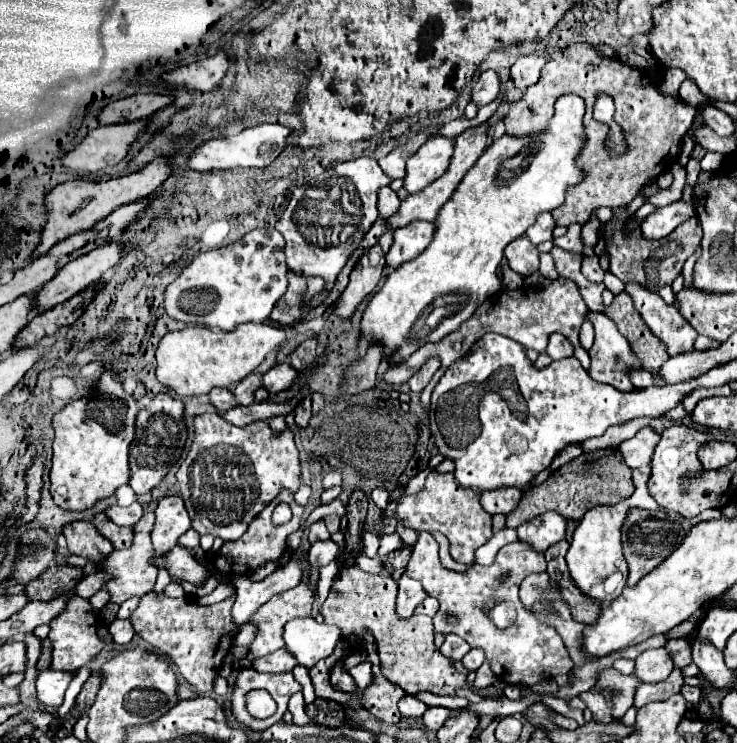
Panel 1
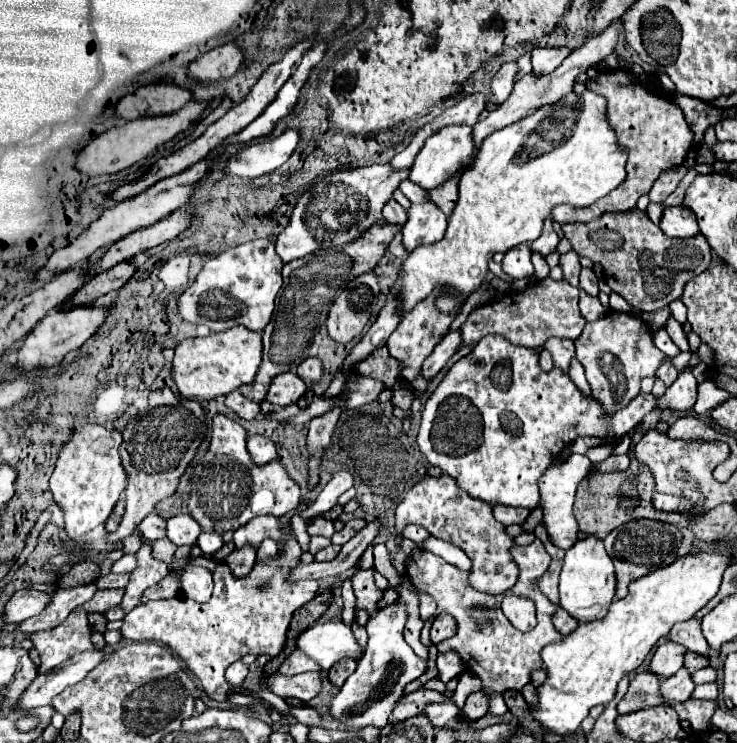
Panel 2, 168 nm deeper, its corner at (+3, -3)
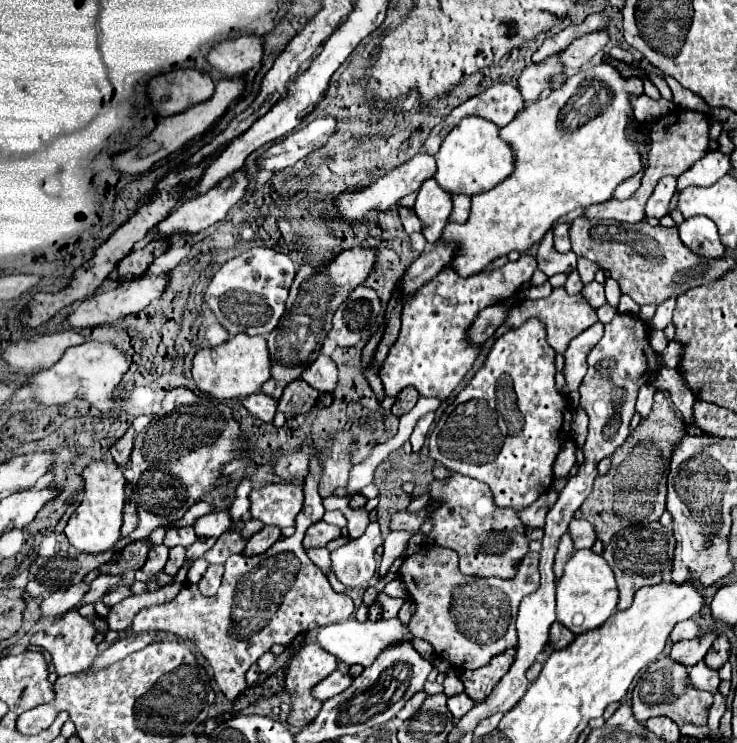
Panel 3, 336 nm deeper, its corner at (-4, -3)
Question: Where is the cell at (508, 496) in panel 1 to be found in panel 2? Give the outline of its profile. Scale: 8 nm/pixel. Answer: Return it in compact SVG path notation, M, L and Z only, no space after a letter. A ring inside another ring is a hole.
M495 505L493 507L493 515L499 523L503 525L513 525L513 523L519 523L525 521L525 517L529 517L529 509L519 509L519 507L505 507L505 505Z

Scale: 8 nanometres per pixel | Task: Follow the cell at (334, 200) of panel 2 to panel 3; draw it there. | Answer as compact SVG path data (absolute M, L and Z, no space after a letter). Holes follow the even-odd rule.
M418 153L414 155L410 161L394 167L392 171L388 171L386 175L378 177L376 181L372 181L370 185L366 187L358 187L358 189L346 189L344 193L336 195L334 197L334 207L338 211L338 215L348 221L348 223L356 223L358 219L362 219L364 215L368 215L368 211L388 211L390 207L394 207L404 195L410 195L410 193L416 193L416 189L420 189L420 185L434 177L436 173L436 161L432 155L426 155L426 153Z

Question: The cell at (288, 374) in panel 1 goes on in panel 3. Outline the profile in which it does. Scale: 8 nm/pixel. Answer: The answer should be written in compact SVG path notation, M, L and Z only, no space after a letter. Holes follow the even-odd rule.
M296 379L290 385L286 385L286 389L278 401L278 411L282 411L286 417L306 415L314 407L314 401L318 395L320 393L316 389L312 389L306 381Z

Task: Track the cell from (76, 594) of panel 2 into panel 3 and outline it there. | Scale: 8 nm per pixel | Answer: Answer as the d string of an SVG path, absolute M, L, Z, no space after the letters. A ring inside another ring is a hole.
M98 575L98 577L90 583L90 589L88 589L88 593L84 595L84 599L82 599L80 605L100 601L112 587L118 585L118 581L120 581L120 575Z

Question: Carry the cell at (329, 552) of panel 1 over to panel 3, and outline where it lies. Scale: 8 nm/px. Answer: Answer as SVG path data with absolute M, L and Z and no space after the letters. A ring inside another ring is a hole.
M370 523L370 527L364 531L362 537L350 539L340 549L332 551L332 569L336 577L348 585L364 585L368 583L376 573L376 547L382 545L378 523Z

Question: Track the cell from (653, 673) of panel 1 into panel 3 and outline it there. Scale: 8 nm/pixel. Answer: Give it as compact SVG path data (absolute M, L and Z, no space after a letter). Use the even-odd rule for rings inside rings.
M702 635L700 639L692 639L692 641L678 641L678 643L674 643L670 657L684 667L696 665L698 661L704 659L704 655L710 649L714 639L716 639L716 635Z

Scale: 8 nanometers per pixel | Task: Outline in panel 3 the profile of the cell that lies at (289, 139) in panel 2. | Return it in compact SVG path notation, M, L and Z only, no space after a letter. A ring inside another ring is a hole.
M322 117L310 121L304 129L292 131L284 141L266 149L264 155L258 157L258 167L266 171L282 171L294 165L298 159L322 147L328 141L330 133L334 131L334 125L336 125L334 117Z

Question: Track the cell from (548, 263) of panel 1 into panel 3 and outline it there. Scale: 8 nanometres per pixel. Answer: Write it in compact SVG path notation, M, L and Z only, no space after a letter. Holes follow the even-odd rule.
M572 269L570 273L568 273L568 281L566 281L566 285L564 285L564 289L570 293L570 295L574 295L574 293L580 293L582 291L582 283L580 283L580 277L578 277L578 271L576 269Z

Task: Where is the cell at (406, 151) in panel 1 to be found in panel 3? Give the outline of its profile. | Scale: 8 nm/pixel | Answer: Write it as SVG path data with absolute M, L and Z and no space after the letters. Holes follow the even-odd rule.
M510 83L492 85L484 93L478 93L474 97L470 97L466 103L452 109L452 113L432 129L432 133L428 135L422 151L428 153L428 155L436 155L438 149L440 149L440 143L446 137L446 133L450 129L454 129L468 115L476 115L476 117L482 117L482 119L488 119L488 121L496 123L498 127L504 127L524 107L526 107L526 103L524 103L524 99L520 97L520 91L514 85L510 85Z

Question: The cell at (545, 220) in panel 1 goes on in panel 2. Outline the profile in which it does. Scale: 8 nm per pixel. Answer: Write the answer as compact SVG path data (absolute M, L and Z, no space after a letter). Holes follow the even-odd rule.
M547 219L547 221L545 221L545 227L543 227L541 237L539 237L537 241L533 241L533 243L531 243L531 249L533 249L533 251L537 251L537 253L541 253L543 257L547 257L549 253L553 253L553 251L557 249L559 241L561 241L561 237L555 233L555 229L553 229L553 221L551 221L551 219Z

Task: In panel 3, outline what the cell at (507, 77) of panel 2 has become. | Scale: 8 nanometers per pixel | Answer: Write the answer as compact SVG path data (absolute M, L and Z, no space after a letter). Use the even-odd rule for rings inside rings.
M558 55L548 57L540 63L530 63L524 67L524 71L518 77L518 89L526 103L536 101L544 89L550 89L550 77L556 73L562 73L562 65L558 61Z

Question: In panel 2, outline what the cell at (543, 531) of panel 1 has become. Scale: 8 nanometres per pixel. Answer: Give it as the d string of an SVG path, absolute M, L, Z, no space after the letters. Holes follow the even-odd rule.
M571 455L567 461L563 463L555 463L551 465L541 481L539 481L539 489L541 489L541 509L545 513L545 527L549 533L549 539L555 547L567 551L571 545L575 545L577 537L579 537L579 527L577 521L573 517L573 499L575 499L575 489L581 483L581 479L589 473L591 469L591 461L587 459L587 455Z

